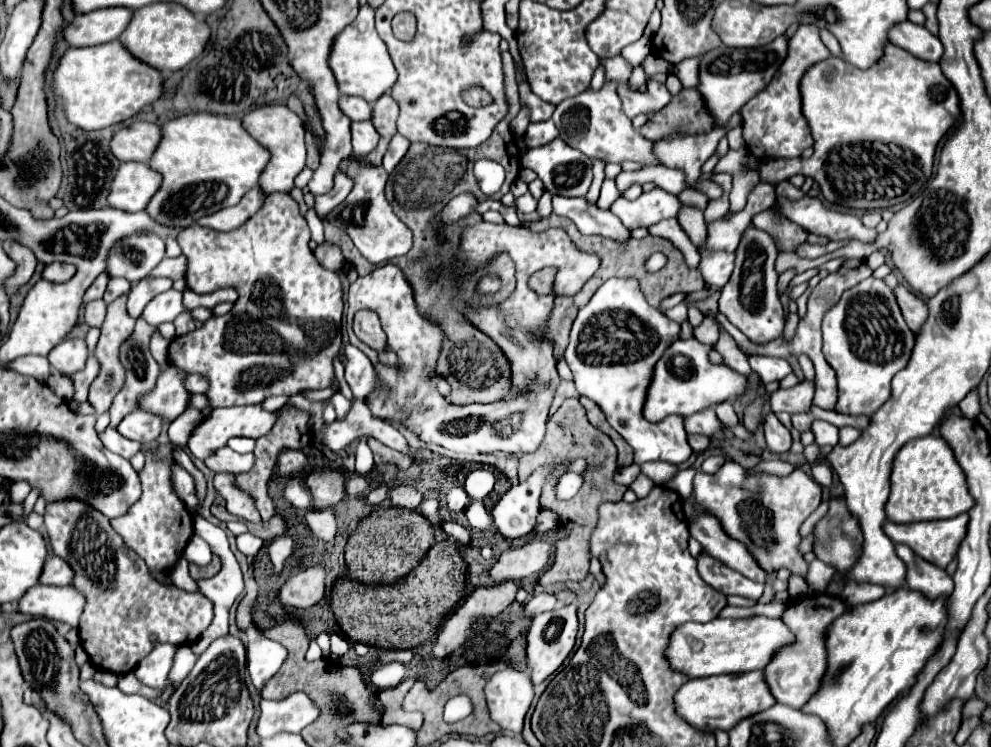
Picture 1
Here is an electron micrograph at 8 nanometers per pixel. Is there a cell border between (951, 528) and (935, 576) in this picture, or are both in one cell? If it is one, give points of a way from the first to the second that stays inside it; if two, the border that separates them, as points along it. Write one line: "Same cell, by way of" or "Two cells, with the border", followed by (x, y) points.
Two cells, with the border (894, 544), (907, 544), (914, 551), (915, 555), (929, 563), (933, 563), (937, 567), (941, 567), (941, 569), (945, 569)

